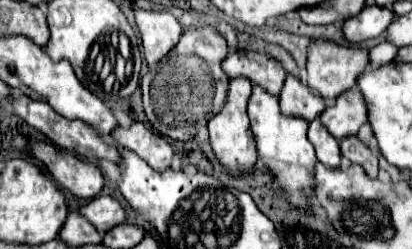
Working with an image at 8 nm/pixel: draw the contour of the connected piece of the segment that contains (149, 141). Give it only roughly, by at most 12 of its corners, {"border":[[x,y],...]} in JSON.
{"border":[[136,121],[114,129],[120,147],[138,153],[156,171],[172,165],[162,135]]}

